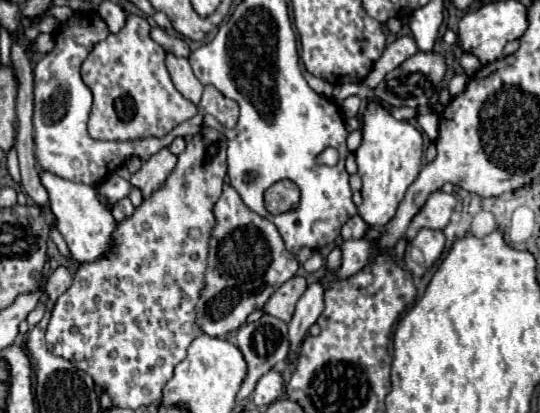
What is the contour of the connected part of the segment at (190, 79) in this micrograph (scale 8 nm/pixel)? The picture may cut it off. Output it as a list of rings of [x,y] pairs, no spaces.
[[[166,55],[166,67],[170,71],[170,77],[174,81],[174,87],[188,99],[192,101],[194,105],[200,103],[200,97],[202,97],[202,83],[194,77],[190,65],[188,65],[188,59],[182,59],[182,57],[174,57],[174,55]]]

